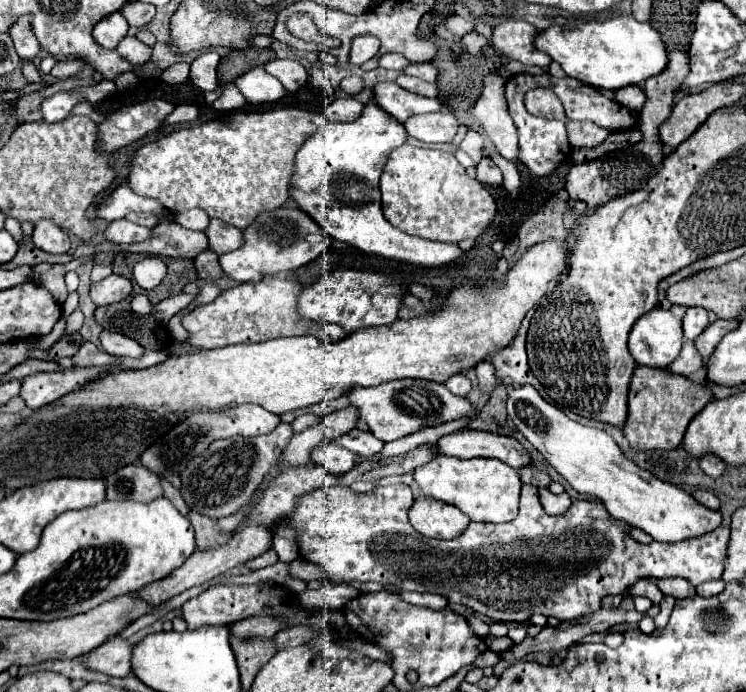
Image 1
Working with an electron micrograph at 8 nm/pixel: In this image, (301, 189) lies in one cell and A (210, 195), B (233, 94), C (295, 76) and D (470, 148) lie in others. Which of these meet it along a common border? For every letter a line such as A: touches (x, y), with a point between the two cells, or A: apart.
A: touches (297, 152)
B: apart
C: apart
D: apart

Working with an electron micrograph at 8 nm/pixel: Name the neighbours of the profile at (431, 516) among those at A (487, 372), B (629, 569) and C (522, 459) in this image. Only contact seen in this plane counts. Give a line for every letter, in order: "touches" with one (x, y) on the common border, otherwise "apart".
A: apart
B: touches (438, 538)
C: apart

